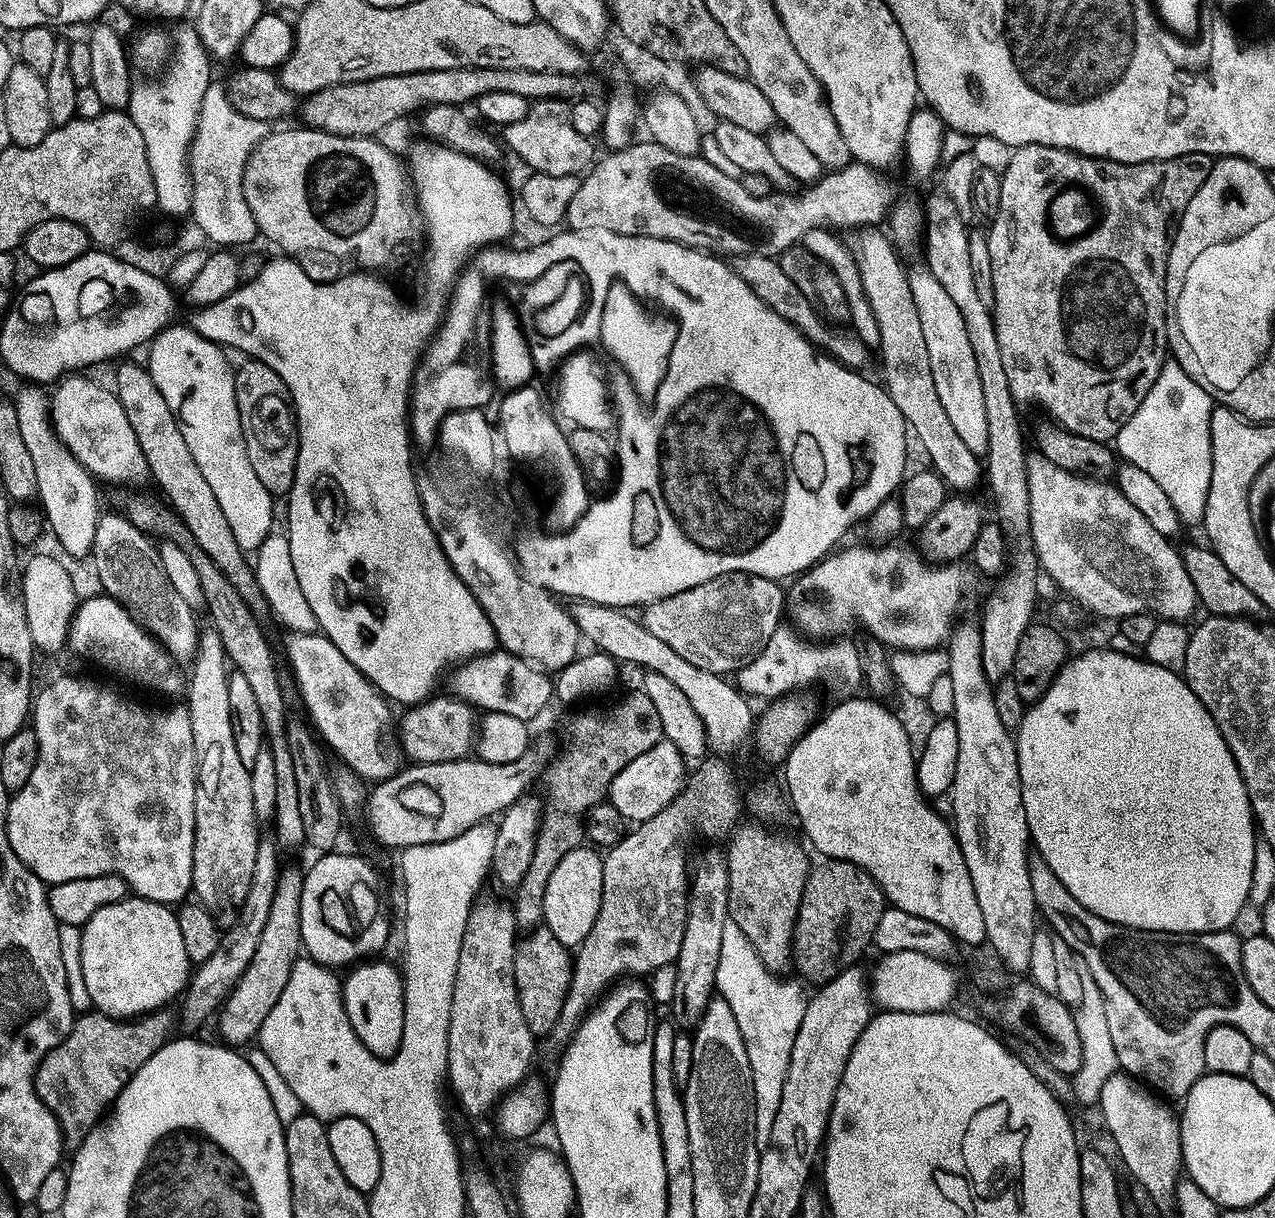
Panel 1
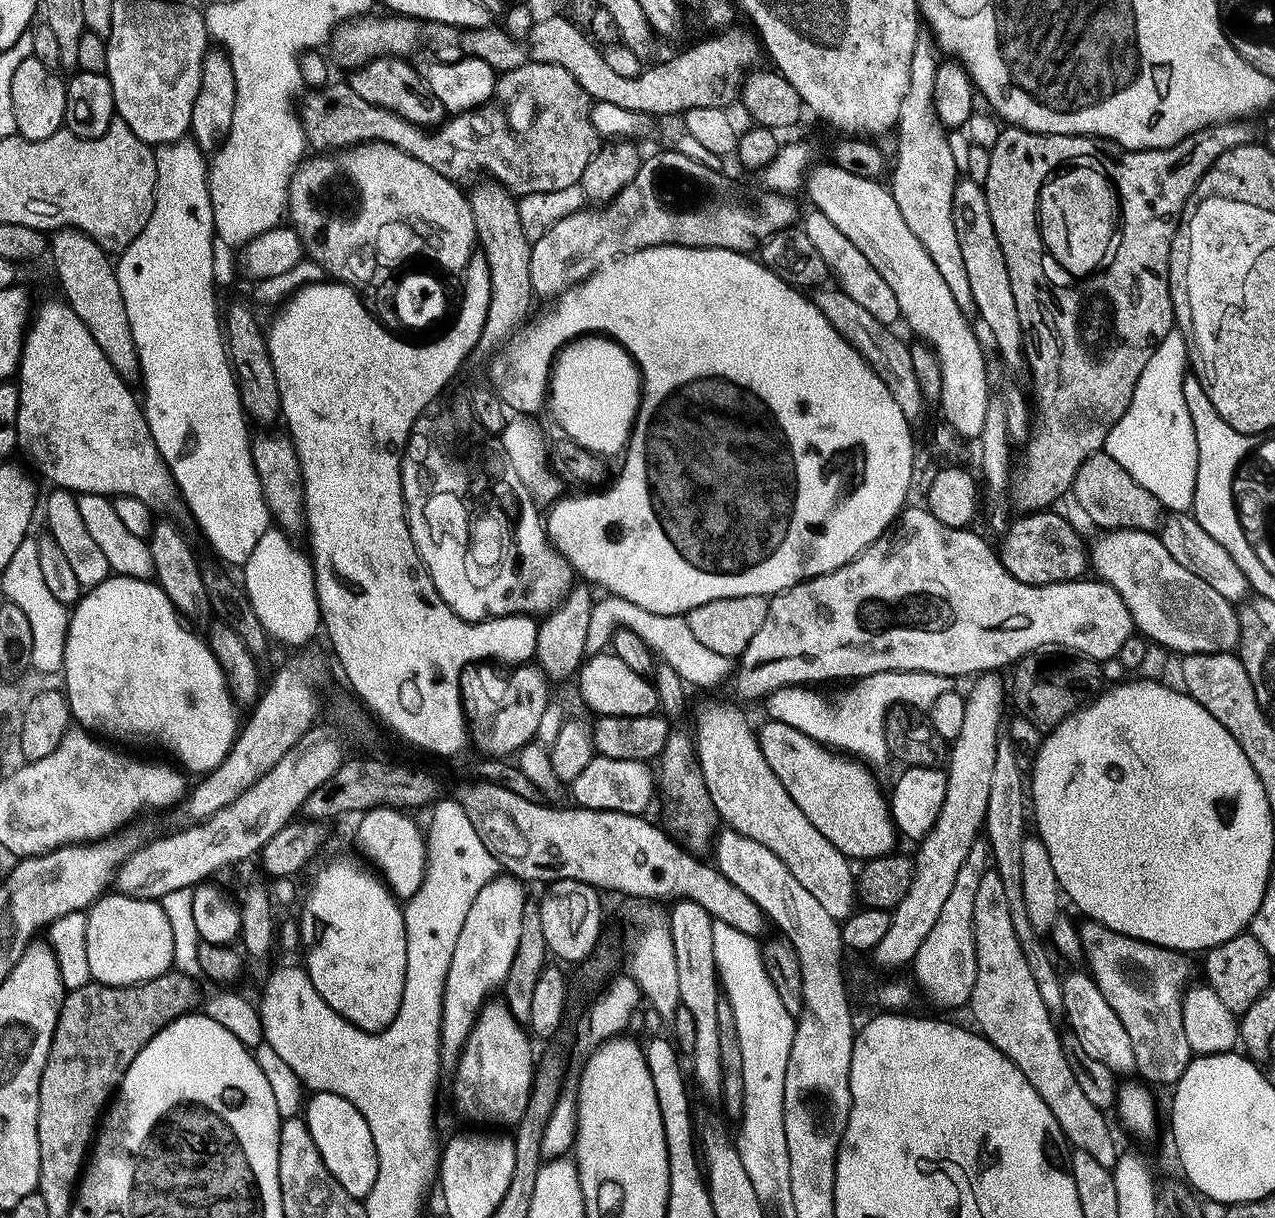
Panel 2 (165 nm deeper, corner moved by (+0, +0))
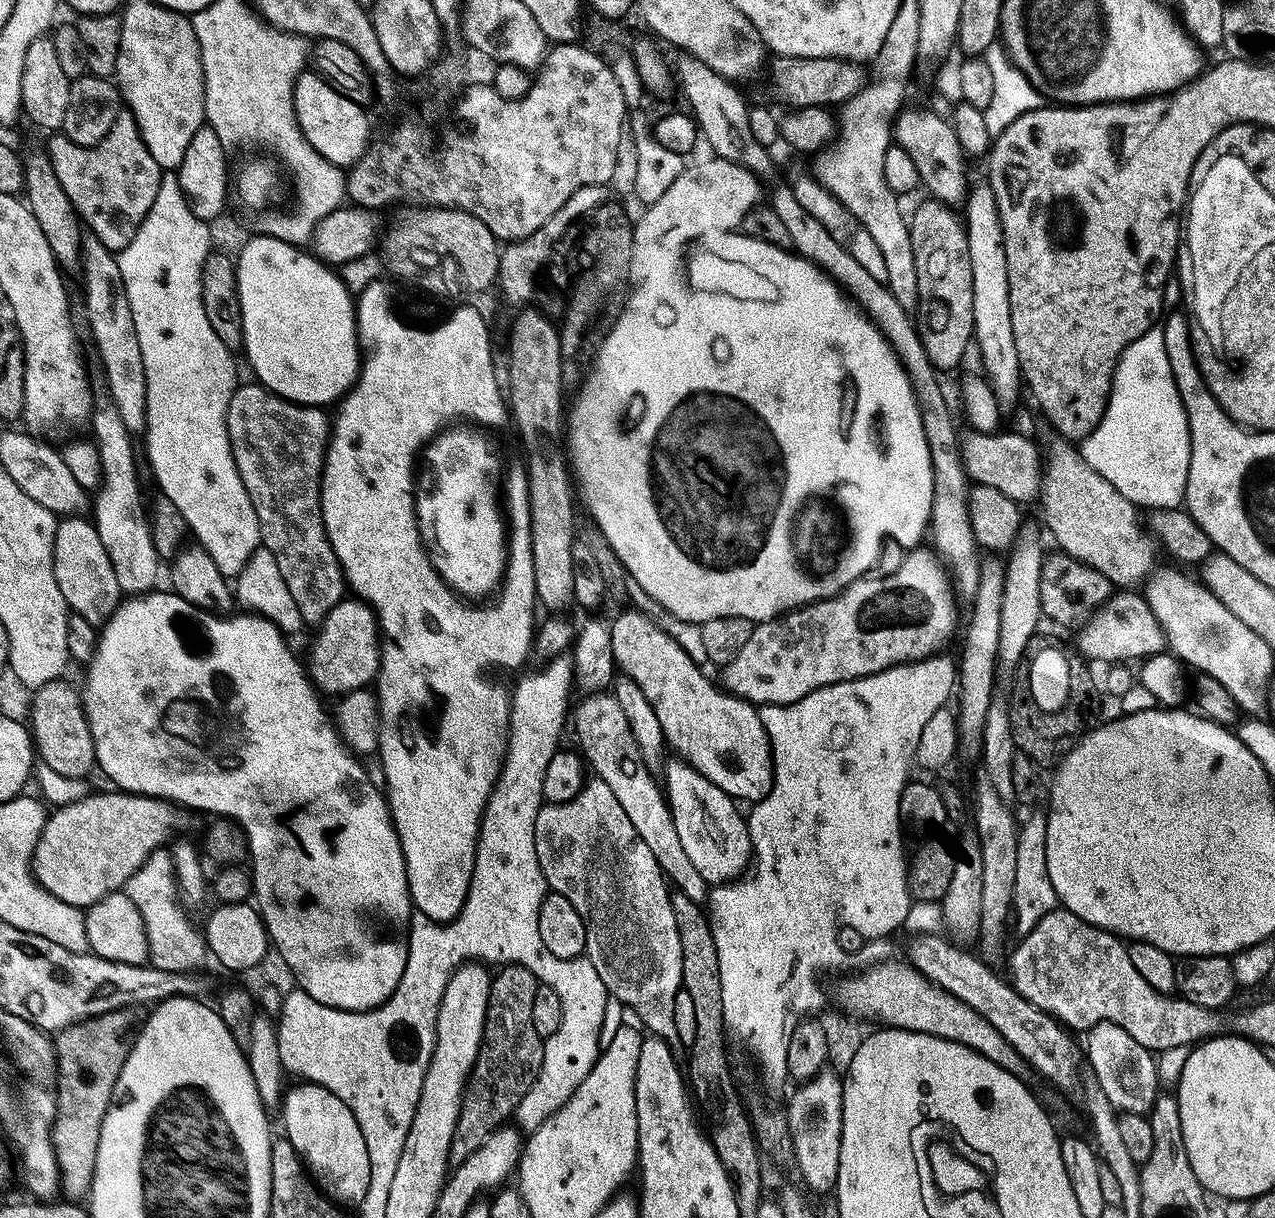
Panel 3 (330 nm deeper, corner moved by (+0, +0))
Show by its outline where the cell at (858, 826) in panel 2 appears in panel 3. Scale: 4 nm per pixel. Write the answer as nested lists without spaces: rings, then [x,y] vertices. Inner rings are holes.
[[[635,610],[621,611],[620,617],[611,621],[612,656],[616,659],[616,668],[623,675],[630,677],[646,696],[646,702],[654,706],[654,715],[658,718],[658,726],[662,726],[665,745],[672,748],[677,757],[683,760],[698,774],[702,774],[718,790],[732,797],[737,802],[755,802],[766,798],[772,788],[772,743],[768,741],[766,730],[760,721],[757,705],[741,700],[739,696],[726,694],[720,688],[715,688],[708,681],[701,665],[678,646],[674,638],[670,638],[661,630],[656,620],[651,620]]]

